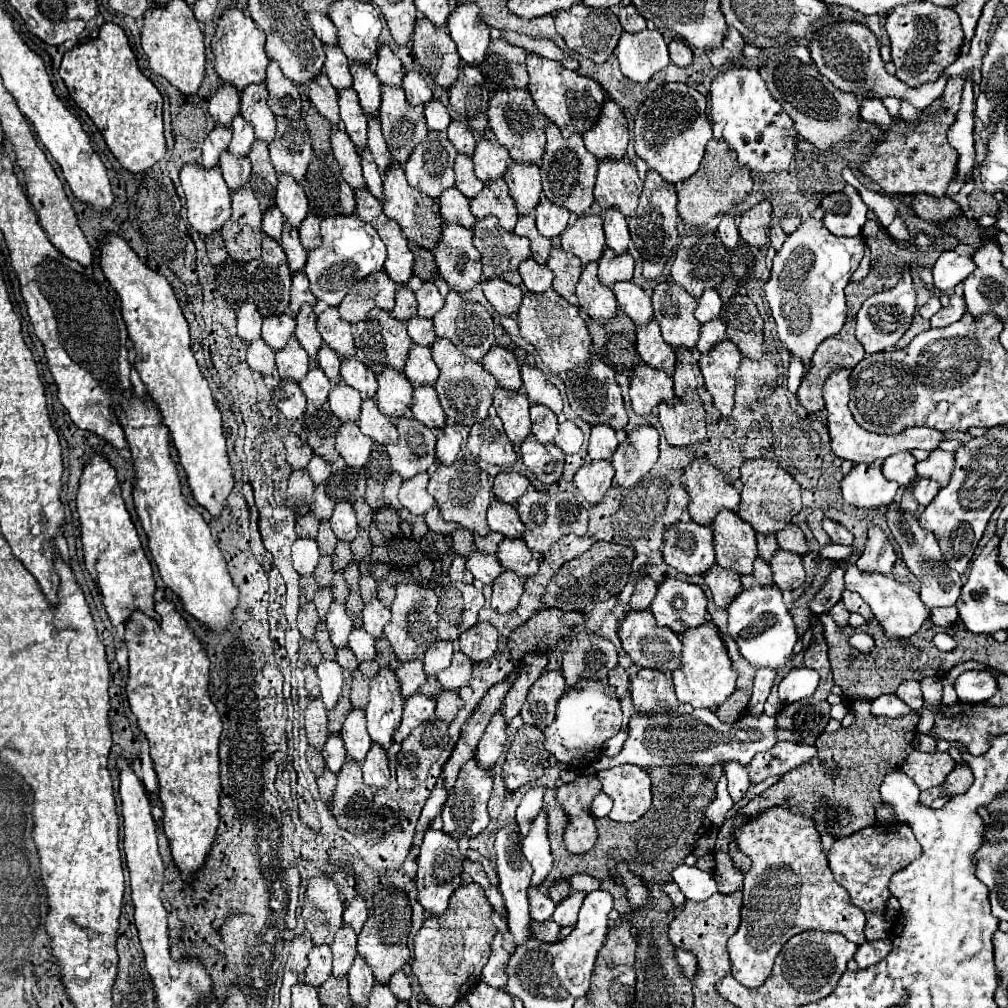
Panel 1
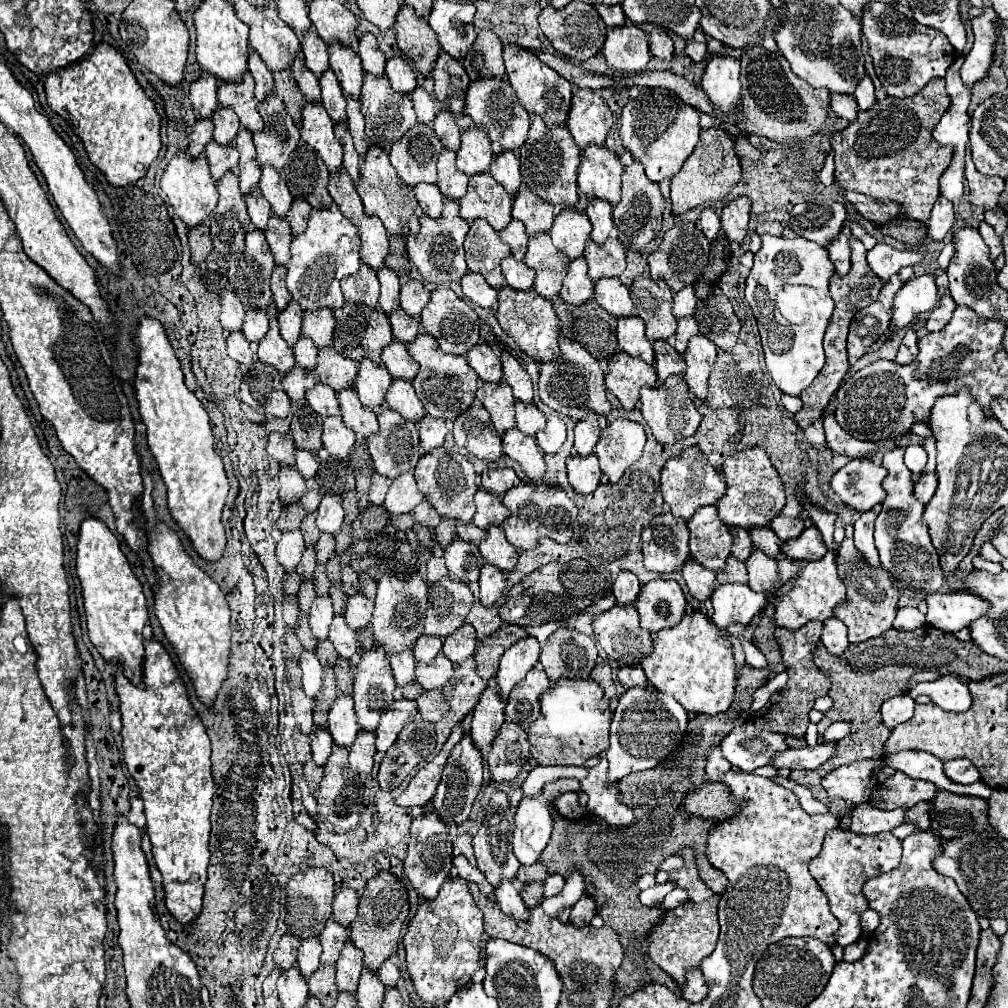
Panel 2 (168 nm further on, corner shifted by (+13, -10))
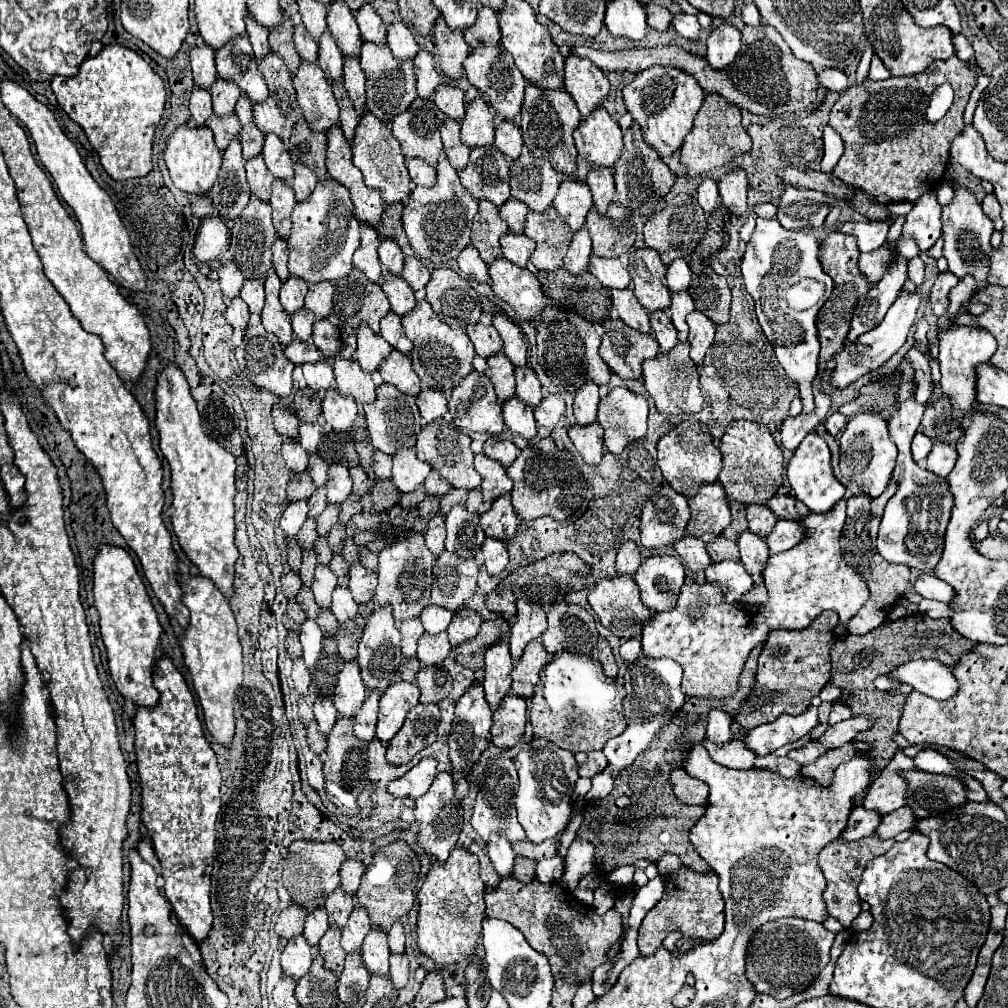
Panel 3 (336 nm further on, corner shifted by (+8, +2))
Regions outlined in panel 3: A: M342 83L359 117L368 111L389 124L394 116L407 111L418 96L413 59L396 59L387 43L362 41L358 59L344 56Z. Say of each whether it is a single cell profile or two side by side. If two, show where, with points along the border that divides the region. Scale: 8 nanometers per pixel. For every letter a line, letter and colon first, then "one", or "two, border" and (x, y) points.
A: two, border (359, 58), (360, 68), (365, 76), (364, 104), (366, 110)

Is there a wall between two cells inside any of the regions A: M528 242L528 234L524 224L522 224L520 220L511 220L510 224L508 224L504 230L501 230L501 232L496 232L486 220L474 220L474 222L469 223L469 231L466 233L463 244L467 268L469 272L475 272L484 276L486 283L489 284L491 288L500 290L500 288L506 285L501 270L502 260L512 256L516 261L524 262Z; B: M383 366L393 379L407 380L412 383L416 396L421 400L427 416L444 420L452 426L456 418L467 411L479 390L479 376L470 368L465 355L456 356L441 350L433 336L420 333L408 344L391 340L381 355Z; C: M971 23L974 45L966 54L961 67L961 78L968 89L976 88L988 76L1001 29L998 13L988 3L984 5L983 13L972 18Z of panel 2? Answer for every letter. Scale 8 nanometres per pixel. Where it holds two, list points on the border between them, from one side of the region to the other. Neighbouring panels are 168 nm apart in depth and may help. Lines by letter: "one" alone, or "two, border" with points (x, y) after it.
A: two, border (498, 232), (498, 236), (509, 246), (511, 255)
B: two, border (405, 344), (406, 351), (418, 365), (417, 374), (412, 382)
C: one

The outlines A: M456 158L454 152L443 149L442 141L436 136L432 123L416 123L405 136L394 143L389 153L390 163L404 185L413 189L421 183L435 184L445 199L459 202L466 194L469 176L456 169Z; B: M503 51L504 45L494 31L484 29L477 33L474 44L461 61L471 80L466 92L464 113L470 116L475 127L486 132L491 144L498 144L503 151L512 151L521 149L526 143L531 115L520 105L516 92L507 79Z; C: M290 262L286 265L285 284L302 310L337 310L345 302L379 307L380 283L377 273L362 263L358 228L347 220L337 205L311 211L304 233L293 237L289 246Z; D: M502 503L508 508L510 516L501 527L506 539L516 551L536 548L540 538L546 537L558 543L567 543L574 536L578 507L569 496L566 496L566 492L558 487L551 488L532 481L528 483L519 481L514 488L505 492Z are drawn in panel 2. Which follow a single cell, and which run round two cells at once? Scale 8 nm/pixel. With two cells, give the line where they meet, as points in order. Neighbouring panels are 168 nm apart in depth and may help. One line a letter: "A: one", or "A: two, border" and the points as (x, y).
A: two, border (443, 149), (436, 161), (435, 184)
B: two, border (506, 77), (483, 78), (471, 81)
C: two, border (361, 262), (356, 271), (340, 282), (341, 293), (345, 301)
D: one

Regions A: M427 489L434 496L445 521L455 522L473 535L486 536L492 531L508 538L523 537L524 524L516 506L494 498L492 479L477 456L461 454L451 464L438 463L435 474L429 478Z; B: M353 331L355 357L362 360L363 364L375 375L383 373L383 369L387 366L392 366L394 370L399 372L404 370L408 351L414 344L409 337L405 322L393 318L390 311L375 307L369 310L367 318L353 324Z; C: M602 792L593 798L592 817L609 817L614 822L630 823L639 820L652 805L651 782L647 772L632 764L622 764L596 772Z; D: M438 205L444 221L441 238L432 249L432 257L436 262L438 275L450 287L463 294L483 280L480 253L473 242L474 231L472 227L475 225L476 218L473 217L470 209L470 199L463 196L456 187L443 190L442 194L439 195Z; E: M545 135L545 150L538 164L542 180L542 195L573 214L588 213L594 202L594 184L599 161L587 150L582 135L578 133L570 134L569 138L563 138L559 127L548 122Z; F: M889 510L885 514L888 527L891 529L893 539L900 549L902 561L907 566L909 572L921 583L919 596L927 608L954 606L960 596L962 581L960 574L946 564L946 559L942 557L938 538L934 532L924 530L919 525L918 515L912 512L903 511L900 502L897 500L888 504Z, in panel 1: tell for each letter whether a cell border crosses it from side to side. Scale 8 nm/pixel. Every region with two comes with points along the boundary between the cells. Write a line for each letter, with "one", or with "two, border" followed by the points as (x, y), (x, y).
A: two, border (493, 497), (485, 515), (490, 530)
B: one
C: two, border (602, 792), (612, 801), (608, 816)
D: two, border (444, 221), (459, 223), (471, 228)
E: one
F: one

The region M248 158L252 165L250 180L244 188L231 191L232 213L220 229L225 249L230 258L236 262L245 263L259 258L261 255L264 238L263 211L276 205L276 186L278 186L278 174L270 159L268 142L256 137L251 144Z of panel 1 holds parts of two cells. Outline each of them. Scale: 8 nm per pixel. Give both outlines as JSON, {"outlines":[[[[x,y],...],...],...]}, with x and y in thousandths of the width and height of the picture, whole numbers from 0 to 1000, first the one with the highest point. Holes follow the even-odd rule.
{"outlines":[[[[254,136],[249,143],[246,157],[250,164],[246,184],[250,187],[262,209],[274,203],[274,185],[276,185],[276,173],[268,158],[266,141]]],[[[248,184],[229,189],[230,211],[218,227],[223,247],[234,260],[248,260],[260,250],[261,209]]]]}

